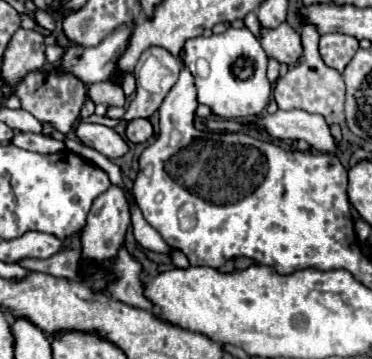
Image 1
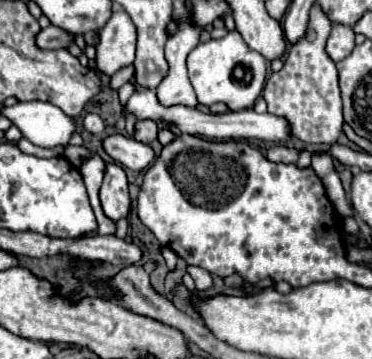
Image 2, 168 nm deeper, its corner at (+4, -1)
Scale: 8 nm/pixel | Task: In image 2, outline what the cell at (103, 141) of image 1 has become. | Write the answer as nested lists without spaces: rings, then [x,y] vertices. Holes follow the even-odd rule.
[[[124,135],[106,137],[104,149],[116,163],[120,163],[132,171],[144,171],[156,159],[156,153],[150,145],[140,143],[132,137],[124,137]]]

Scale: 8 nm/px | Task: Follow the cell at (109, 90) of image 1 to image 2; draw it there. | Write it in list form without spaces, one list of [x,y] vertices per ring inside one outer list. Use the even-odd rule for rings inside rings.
[[[134,65],[122,67],[120,71],[116,71],[116,73],[112,75],[112,79],[110,79],[110,85],[112,85],[114,89],[120,89],[120,87],[122,87],[124,83],[128,83],[132,77],[134,77]]]

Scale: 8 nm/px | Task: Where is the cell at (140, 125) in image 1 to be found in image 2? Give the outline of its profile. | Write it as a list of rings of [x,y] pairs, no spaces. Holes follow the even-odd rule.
[[[150,119],[136,121],[136,133],[134,133],[134,137],[136,137],[138,141],[150,143],[150,141],[156,139],[156,135],[158,135],[158,125],[156,125],[154,121],[150,121]]]

